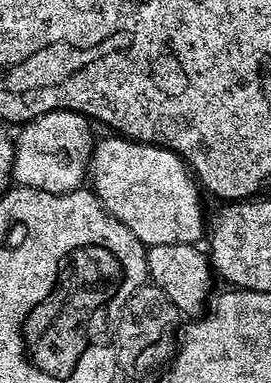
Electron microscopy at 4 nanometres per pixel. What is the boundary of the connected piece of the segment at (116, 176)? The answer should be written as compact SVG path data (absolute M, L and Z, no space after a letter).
M109 134L106 140L98 139L91 161L91 188L97 193L104 208L119 218L119 222L123 222L123 226L127 226L127 230L131 230L131 234L135 234L135 238L139 238L146 246L197 244L200 236L206 235L207 220L205 224L205 212L201 209L202 189L185 161L170 148L160 148L157 144L140 144L120 134Z

